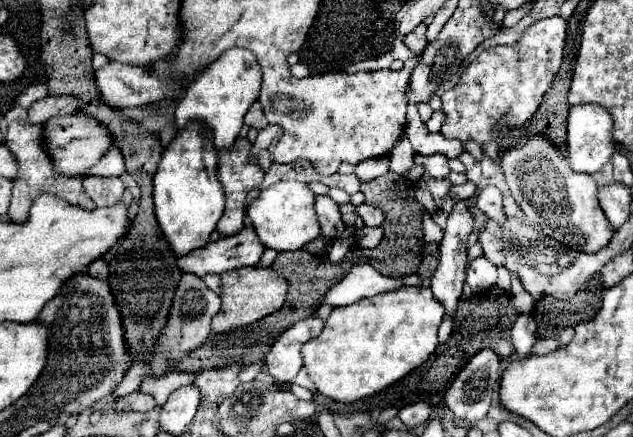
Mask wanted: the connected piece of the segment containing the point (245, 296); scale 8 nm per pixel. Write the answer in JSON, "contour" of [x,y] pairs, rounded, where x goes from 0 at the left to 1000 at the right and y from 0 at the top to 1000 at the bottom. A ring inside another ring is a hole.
{"contour":[[[390,611],[390,616],[368,616],[349,629],[349,684],[352,684],[352,703],[349,712],[336,725],[333,753],[340,762],[352,762],[352,757],[365,757],[365,753],[378,753],[387,748],[393,739],[403,739],[434,712],[441,712],[450,693],[450,675],[453,675],[453,643],[447,629],[441,629],[434,616],[428,611]]]}

